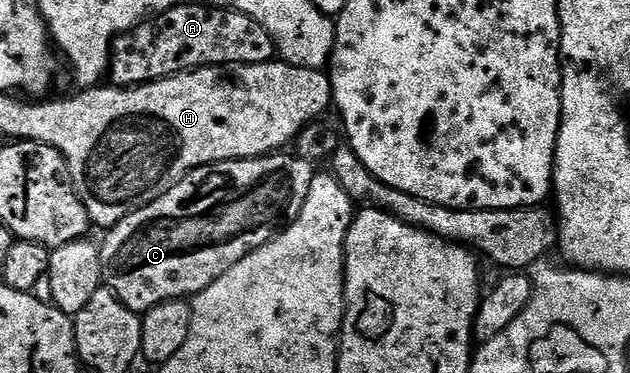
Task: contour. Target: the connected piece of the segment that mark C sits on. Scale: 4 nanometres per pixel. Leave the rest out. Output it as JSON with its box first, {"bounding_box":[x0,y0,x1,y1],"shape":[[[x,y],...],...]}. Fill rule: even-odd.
{"bounding_box":[99,154,310,314],"shape":[[[288,154],[255,156],[249,160],[223,160],[221,164],[208,164],[205,168],[195,168],[193,172],[186,173],[173,188],[166,190],[166,194],[162,194],[162,198],[158,198],[147,204],[145,208],[140,208],[134,214],[122,218],[122,222],[118,222],[113,228],[107,229],[105,236],[108,237],[105,238],[104,244],[99,245],[100,279],[103,287],[113,292],[130,311],[143,314],[149,312],[154,306],[165,304],[171,300],[194,298],[199,292],[206,290],[206,286],[215,284],[218,280],[223,280],[226,270],[230,270],[230,266],[234,266],[242,258],[252,255],[254,250],[258,250],[261,246],[267,244],[273,236],[277,235],[285,222],[300,215],[300,203],[304,200],[310,172],[304,169],[302,161],[292,161],[290,157],[284,155]]]}

